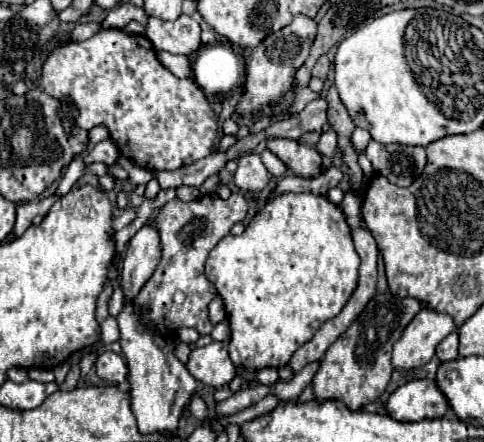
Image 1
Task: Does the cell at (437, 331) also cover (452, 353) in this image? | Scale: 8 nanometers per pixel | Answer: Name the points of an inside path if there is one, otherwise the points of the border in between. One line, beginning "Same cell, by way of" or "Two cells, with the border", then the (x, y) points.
Two cells, with the border (435, 358), (438, 344), (448, 334), (457, 331)

